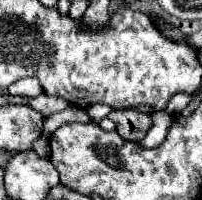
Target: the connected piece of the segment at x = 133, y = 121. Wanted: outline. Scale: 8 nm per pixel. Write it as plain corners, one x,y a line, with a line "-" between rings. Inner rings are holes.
113,109
109,115
107,115
113,123
115,123
115,131
123,137
123,139
129,139
129,141
139,141
141,137
147,135
147,131
151,129
153,121
151,121
151,115
149,113
141,113
137,109

